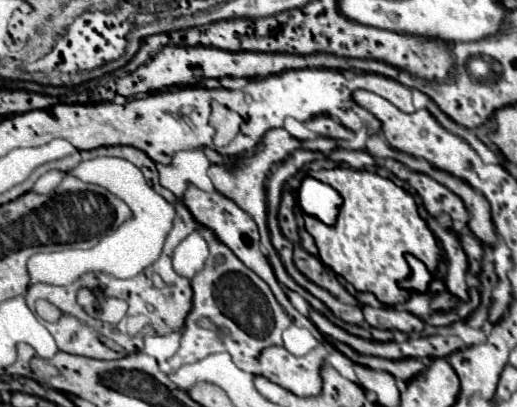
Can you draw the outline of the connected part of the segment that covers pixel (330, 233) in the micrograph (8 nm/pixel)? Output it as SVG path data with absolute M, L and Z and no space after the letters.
M334 167L334 169L310 171L308 175L318 179L318 181L324 181L324 183L332 185L344 199L344 203L342 203L342 207L338 211L338 219L336 219L336 223L332 227L322 225L322 221L314 221L314 217L304 217L306 231L316 241L320 261L328 269L332 269L336 275L344 277L350 285L354 285L356 291L372 293L384 305L404 303L408 299L408 295L410 295L410 291L400 287L400 281L406 279L406 259L404 259L404 255L412 253L414 257L418 257L428 267L428 271L436 271L436 265L438 265L438 259L440 259L436 237L428 229L428 225L420 219L420 215L416 211L414 197L410 193L406 193L404 189L396 187L390 179L384 179L384 177L380 177L376 173L370 173L370 171Z

